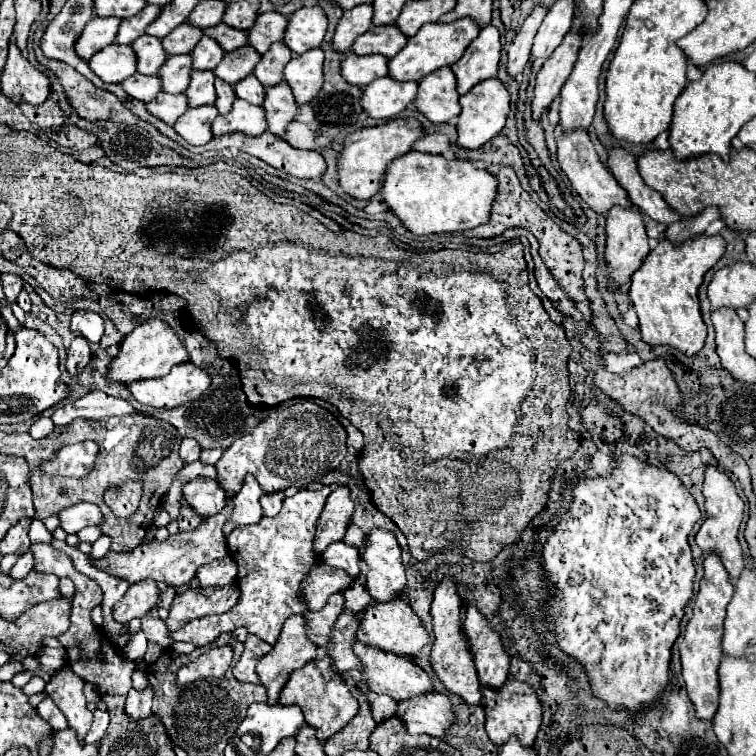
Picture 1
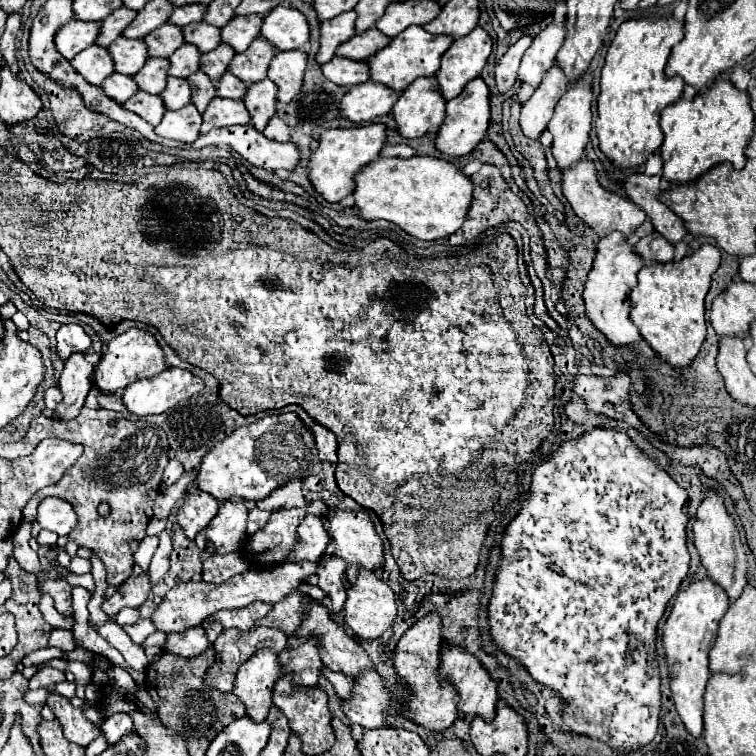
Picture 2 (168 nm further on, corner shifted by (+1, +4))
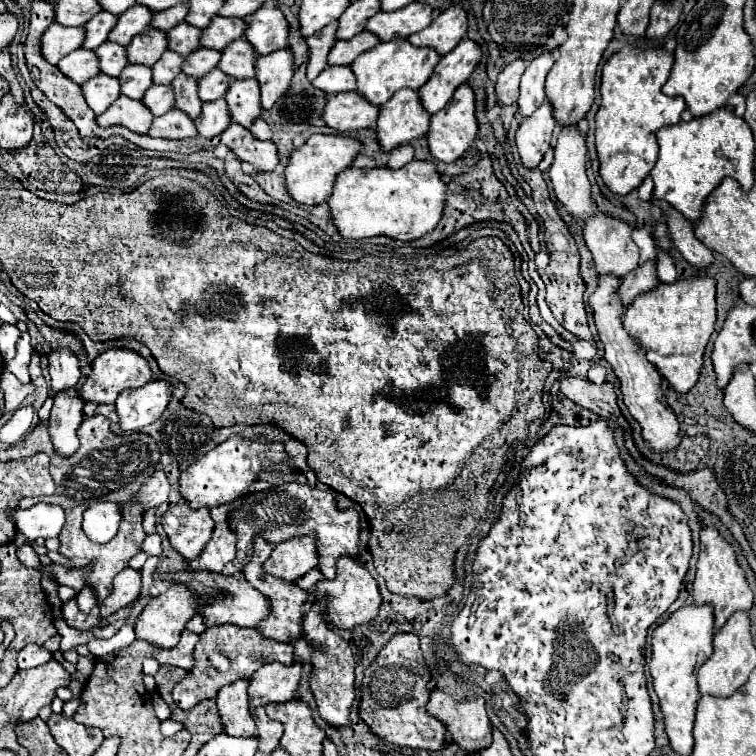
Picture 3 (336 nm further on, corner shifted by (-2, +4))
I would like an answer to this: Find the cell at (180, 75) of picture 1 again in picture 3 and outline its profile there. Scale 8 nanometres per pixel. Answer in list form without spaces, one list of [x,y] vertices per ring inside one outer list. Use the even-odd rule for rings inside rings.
[[[129,64],[119,74],[119,82],[121,82],[121,94],[139,100],[151,86],[151,68],[141,64]]]

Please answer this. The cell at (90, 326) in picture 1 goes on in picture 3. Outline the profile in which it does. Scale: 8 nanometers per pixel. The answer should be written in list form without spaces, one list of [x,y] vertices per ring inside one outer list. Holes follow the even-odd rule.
[[[67,350],[49,354],[49,376],[51,376],[53,394],[75,388],[81,382],[81,370],[75,354]]]

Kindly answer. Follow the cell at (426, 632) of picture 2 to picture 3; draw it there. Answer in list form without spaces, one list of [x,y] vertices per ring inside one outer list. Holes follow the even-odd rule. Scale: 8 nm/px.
[[[395,634],[365,670],[363,680],[357,684],[359,718],[367,724],[369,732],[399,748],[429,752],[439,750],[439,746],[445,742],[445,726],[427,714],[425,706],[429,700],[429,678],[431,674],[419,650],[417,636]]]

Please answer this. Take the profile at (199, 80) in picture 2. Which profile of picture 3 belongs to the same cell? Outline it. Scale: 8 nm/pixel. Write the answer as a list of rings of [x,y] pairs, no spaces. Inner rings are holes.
[[[177,74],[171,86],[175,94],[175,108],[185,112],[189,118],[197,118],[201,114],[201,100],[197,98],[197,80],[185,74]]]

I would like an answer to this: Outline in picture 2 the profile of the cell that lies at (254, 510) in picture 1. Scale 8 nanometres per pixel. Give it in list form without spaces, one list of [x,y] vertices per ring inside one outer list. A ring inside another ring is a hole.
[[[226,500],[220,504],[218,516],[206,528],[206,540],[216,544],[218,554],[234,552],[242,546],[248,524],[248,508],[244,500]]]

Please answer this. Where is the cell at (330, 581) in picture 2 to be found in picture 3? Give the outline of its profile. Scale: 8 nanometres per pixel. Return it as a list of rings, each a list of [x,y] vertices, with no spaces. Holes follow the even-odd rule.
[[[315,602],[311,612],[305,616],[305,640],[311,648],[311,678],[309,678],[309,688],[315,696],[315,706],[319,710],[319,716],[333,726],[345,726],[349,724],[349,710],[355,702],[355,660],[351,654],[349,644],[339,638],[333,630],[327,628],[325,620],[325,602]]]

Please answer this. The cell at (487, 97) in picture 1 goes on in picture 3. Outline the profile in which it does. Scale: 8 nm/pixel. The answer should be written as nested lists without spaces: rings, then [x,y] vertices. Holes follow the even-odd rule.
[[[463,84],[455,90],[453,98],[449,100],[449,104],[439,110],[437,114],[431,114],[429,120],[429,134],[427,134],[427,144],[429,144],[429,152],[433,158],[441,160],[441,162],[455,162],[457,158],[463,156],[463,152],[473,144],[477,134],[477,120],[475,120],[475,96],[473,90]]]

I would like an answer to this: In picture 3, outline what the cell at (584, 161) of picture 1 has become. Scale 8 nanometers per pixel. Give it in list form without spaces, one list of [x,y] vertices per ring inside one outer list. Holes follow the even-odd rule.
[[[595,212],[593,218],[589,218],[583,224],[583,236],[587,242],[587,248],[593,254],[595,260],[595,270],[597,276],[615,276],[615,278],[625,278],[625,274],[633,272],[639,264],[639,248],[637,244],[631,240],[631,232],[633,226],[629,226],[627,222],[621,222],[617,218],[611,218],[609,214],[603,212]]]

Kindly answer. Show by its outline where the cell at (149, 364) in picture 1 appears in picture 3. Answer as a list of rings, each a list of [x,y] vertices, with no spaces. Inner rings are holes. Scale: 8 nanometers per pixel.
[[[113,348],[107,350],[103,354],[99,354],[93,362],[91,362],[91,374],[85,378],[85,382],[77,388],[77,394],[81,400],[85,402],[95,402],[95,404],[113,404],[115,398],[119,396],[119,392],[127,390],[127,388],[141,388],[147,382],[151,382],[151,370],[145,362],[145,358],[141,358],[137,352],[133,350],[125,350],[125,348]]]

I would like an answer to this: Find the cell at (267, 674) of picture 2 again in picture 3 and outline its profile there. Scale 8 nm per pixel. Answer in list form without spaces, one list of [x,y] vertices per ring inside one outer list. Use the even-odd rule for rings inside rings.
[[[237,680],[231,686],[223,686],[217,692],[217,712],[223,724],[223,732],[237,738],[249,738],[257,732],[255,720],[249,714],[247,698],[249,680]]]

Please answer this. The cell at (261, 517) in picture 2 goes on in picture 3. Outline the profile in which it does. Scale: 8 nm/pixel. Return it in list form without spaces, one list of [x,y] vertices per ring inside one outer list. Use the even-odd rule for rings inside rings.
[[[257,538],[257,540],[255,540],[253,558],[251,558],[251,562],[249,562],[247,566],[243,566],[241,572],[243,572],[245,580],[249,580],[249,584],[251,584],[253,588],[257,588],[261,594],[265,594],[265,598],[269,598],[269,604],[273,606],[269,618],[265,618],[265,622],[261,622],[261,626],[255,626],[255,630],[261,632],[261,636],[271,638],[271,640],[277,640],[277,642],[291,642],[291,638],[301,638],[301,636],[303,636],[303,628],[301,628],[301,624],[303,624],[301,606],[303,606],[305,600],[307,600],[307,592],[303,592],[303,590],[301,590],[297,584],[293,584],[293,582],[285,582],[285,580],[281,580],[281,578],[275,578],[275,576],[265,574],[263,562],[269,558],[271,550],[273,550],[273,548],[271,548],[265,540]]]

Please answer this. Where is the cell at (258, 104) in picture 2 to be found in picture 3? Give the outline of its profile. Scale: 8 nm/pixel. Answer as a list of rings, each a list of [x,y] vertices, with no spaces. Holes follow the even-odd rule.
[[[243,78],[229,82],[229,90],[225,92],[225,102],[229,106],[231,120],[245,128],[251,128],[253,120],[261,112],[261,96],[257,80]]]

